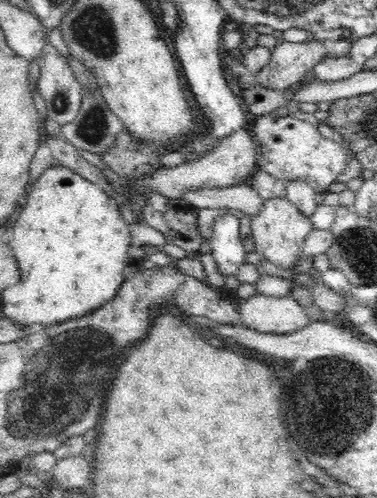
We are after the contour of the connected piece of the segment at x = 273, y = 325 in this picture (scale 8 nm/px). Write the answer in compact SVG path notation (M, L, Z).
M256 294L238 301L238 311L245 327L263 333L288 336L309 324L308 313L291 295Z

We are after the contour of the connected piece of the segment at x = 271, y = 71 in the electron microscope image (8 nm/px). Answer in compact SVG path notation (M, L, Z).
M318 39L295 43L283 41L273 48L268 64L262 70L255 73L255 75L258 82L262 83L264 87L284 90L295 87L308 79L311 76L313 66L320 62L320 59L323 59L325 56L341 57L342 55L349 55L349 49L343 42L338 43L332 40L318 41Z

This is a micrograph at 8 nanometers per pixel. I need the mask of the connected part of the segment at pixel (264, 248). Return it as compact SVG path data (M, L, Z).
M276 197L264 201L264 206L251 220L251 229L255 252L260 254L261 258L272 262L274 266L289 269L301 258L303 240L313 228L309 218L305 218L290 200L286 197Z

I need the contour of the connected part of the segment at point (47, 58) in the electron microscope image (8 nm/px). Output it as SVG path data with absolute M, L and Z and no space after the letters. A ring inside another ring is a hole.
M46 42L46 46L42 48L42 54L37 62L40 67L37 88L46 104L47 119L55 120L60 126L64 126L72 122L78 114L83 97L83 87L74 76L72 67L68 65L66 58L50 42Z

